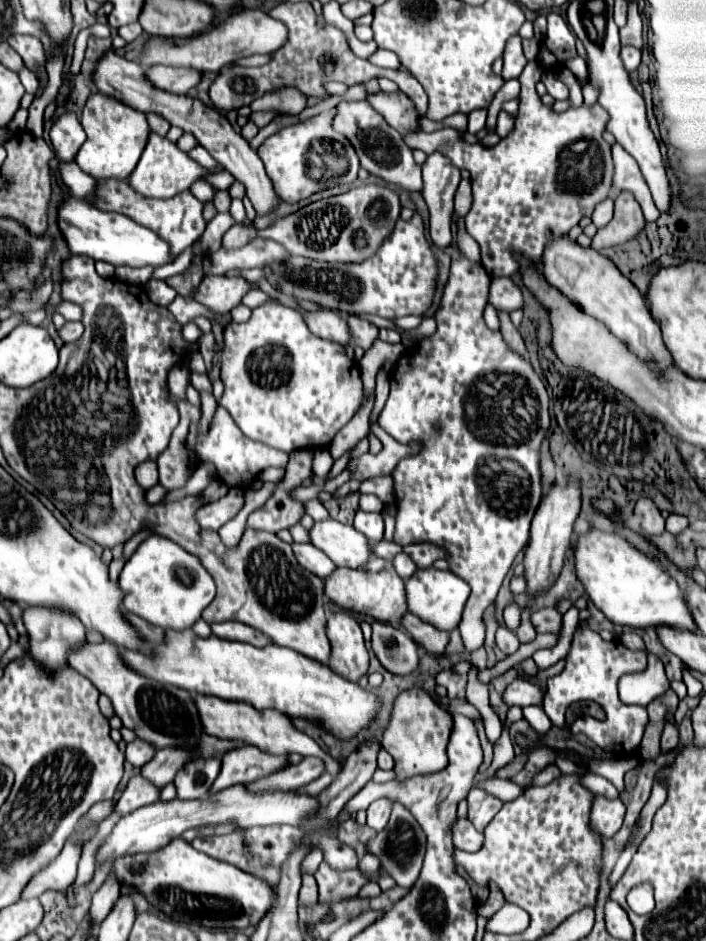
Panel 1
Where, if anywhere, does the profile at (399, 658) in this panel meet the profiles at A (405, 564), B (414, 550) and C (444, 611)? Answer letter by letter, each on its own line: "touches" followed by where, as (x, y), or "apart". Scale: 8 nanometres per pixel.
A: apart
B: apart
C: apart

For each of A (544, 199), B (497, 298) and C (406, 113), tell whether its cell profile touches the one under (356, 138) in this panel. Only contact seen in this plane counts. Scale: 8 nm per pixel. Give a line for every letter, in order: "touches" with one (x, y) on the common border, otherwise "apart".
A: touches (405, 142)
B: apart
C: touches (383, 116)

